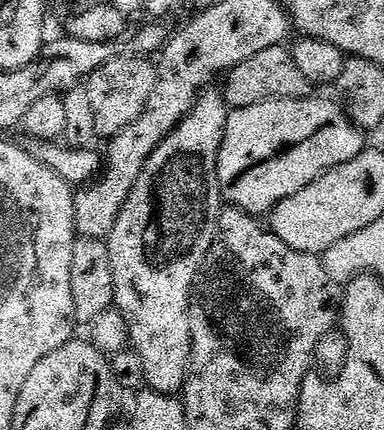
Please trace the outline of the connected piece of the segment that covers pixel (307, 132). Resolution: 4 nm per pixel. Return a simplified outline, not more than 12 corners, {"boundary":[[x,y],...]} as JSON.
{"boundary":[[336,101],[230,113],[226,203],[268,215],[366,149]]}

